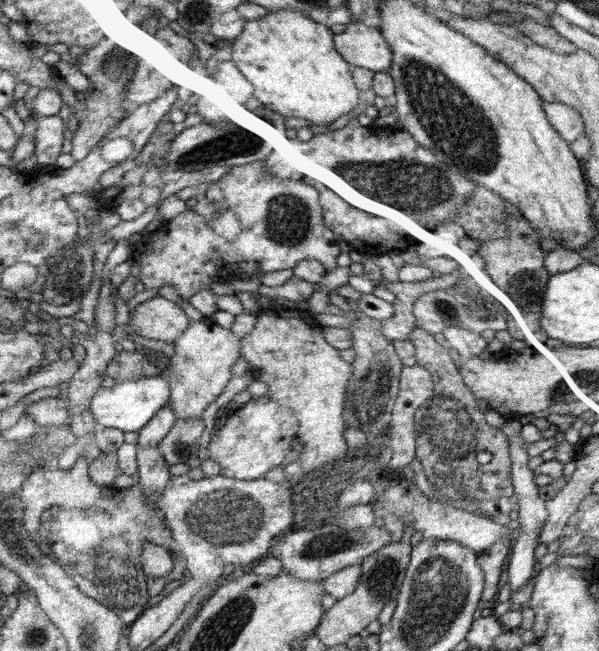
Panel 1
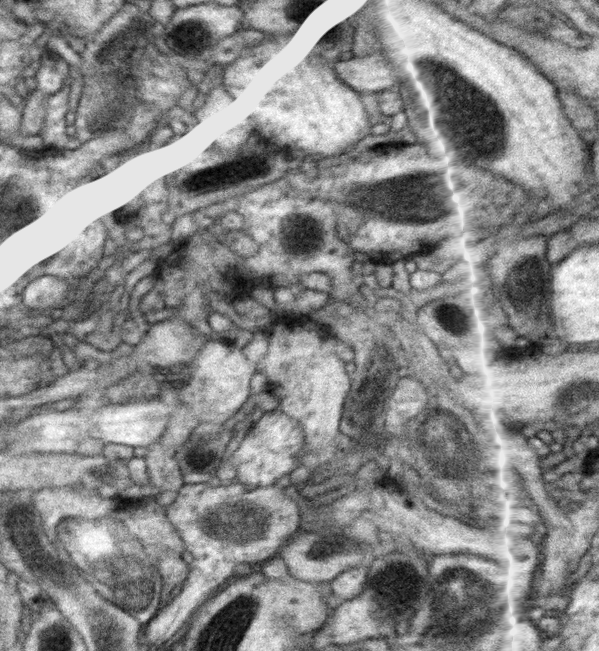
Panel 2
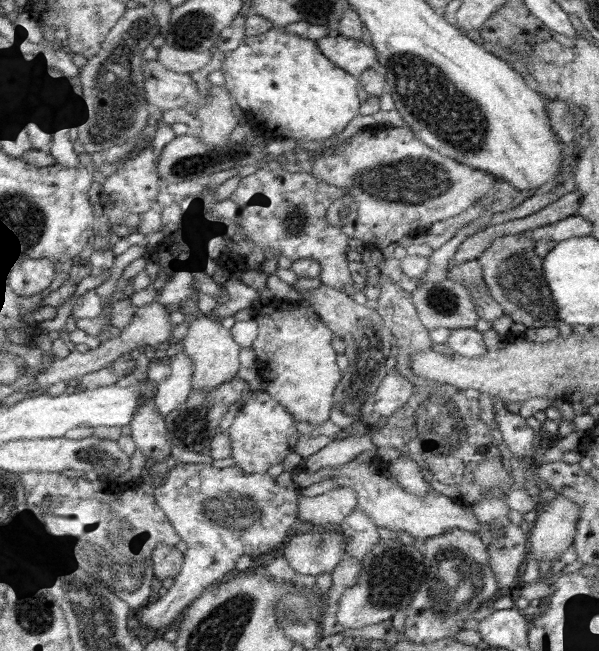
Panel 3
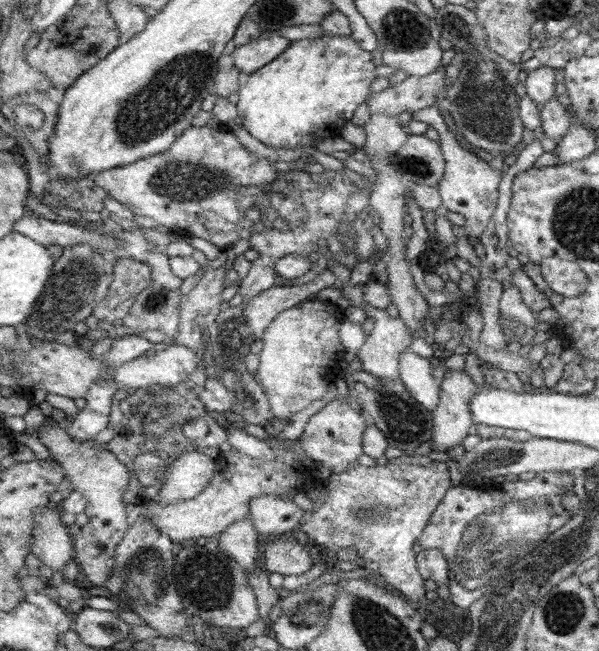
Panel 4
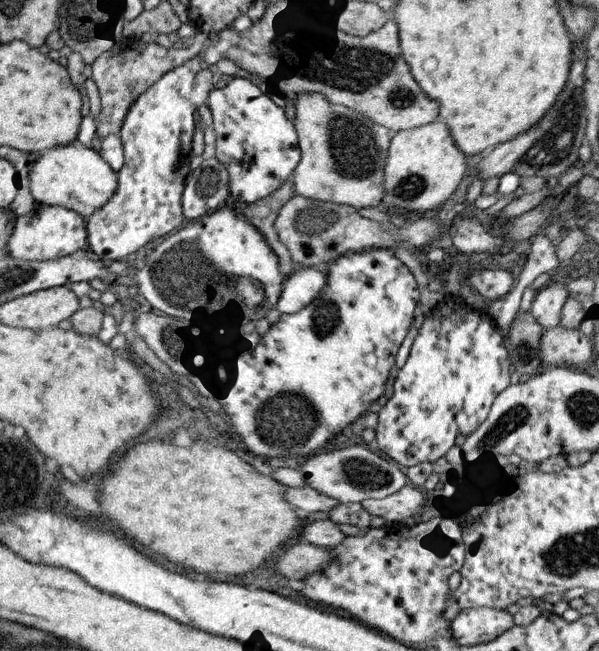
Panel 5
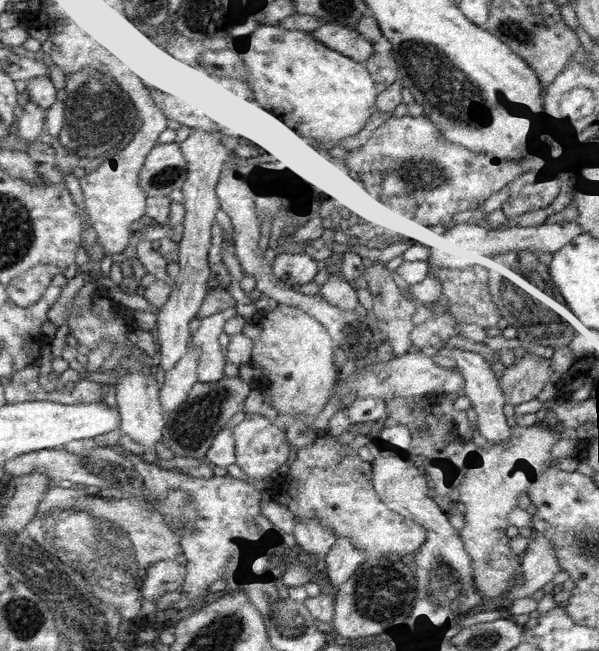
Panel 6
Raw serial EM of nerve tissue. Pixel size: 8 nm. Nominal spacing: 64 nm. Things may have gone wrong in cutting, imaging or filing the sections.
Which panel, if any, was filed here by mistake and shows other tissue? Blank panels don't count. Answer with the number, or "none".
5

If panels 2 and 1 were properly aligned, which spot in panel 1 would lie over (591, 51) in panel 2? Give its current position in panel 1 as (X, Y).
(573, 57)

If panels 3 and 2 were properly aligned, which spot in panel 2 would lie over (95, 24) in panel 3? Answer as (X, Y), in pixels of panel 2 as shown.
(93, 12)

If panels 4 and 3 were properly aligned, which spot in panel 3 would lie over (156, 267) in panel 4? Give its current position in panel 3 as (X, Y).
(442, 267)

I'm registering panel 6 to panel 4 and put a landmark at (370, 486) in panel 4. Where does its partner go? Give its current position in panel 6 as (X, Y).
(226, 496)

